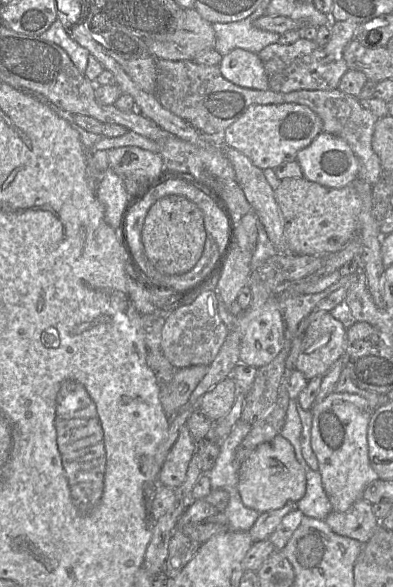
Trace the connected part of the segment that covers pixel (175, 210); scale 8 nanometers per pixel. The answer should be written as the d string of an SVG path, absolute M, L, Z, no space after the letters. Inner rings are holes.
M169 195L160 198L150 207L142 228L142 244L150 263L160 272L170 275L189 272L201 258L205 241L203 213L189 199Z

